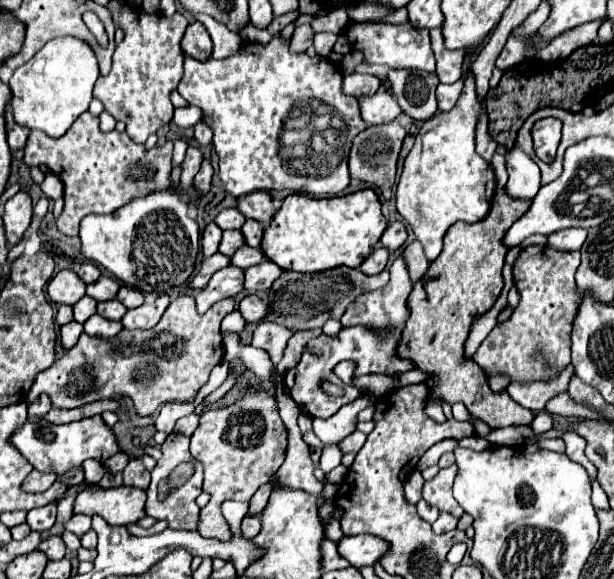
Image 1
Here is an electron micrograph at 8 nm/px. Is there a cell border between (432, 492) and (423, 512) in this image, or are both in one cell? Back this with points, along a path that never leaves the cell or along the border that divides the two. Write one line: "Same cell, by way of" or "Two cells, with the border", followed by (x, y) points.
Two cells, with the border (422, 499), (424, 499), (428, 504), (436, 506), (436, 508), (438, 508), (438, 510), (440, 510), (441, 513)

